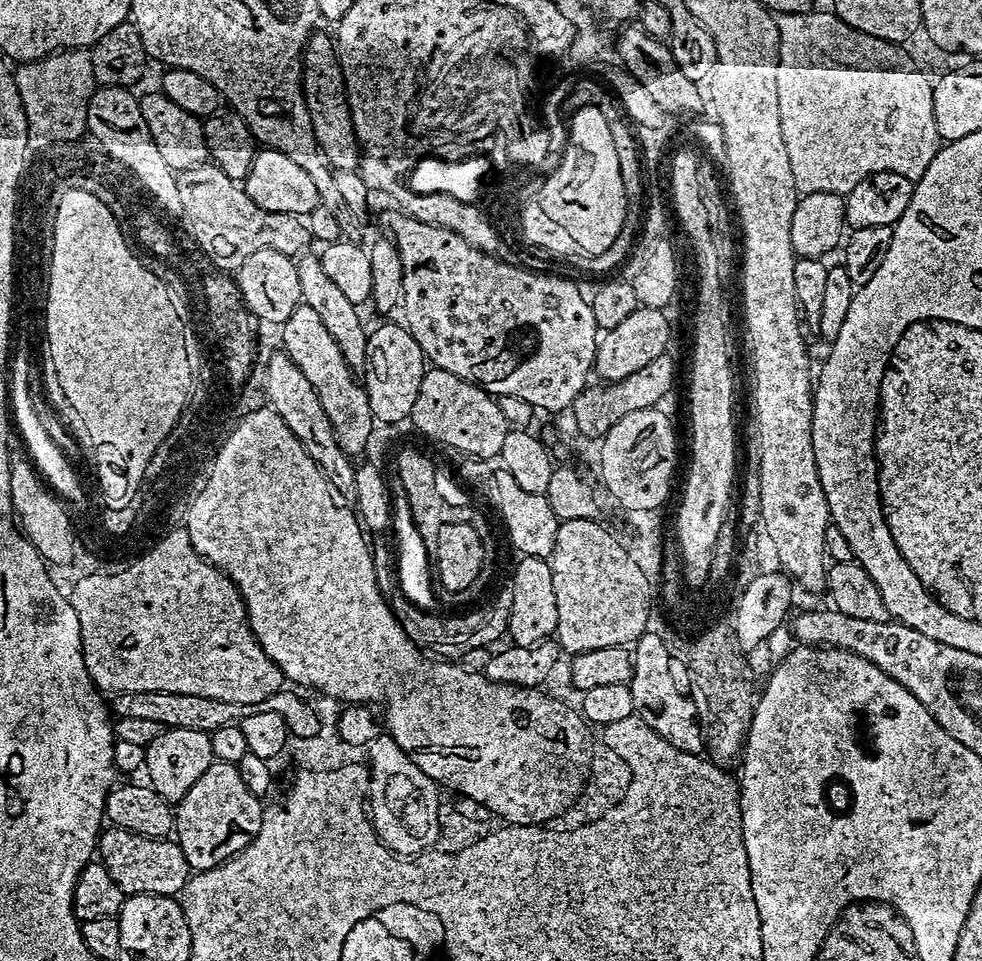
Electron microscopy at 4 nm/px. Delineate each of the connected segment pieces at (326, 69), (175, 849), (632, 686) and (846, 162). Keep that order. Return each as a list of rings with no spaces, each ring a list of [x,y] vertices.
[[[317,30],[306,42],[300,81],[306,98],[306,110],[310,112],[310,126],[314,126],[314,138],[322,154],[326,156],[326,162],[336,172],[357,171],[361,153],[356,143],[356,131],[352,126],[342,66],[333,37],[329,33],[327,36],[323,30]]]
[[[108,826],[100,833],[98,859],[110,870],[114,882],[125,896],[134,894],[162,894],[179,897],[188,884],[190,869],[186,862],[186,854],[182,854],[182,846],[175,839],[150,838],[142,834],[134,834],[125,828]]]
[[[645,631],[639,640],[635,641],[632,652],[632,679],[628,681],[630,694],[634,694],[635,715],[650,726],[670,746],[674,746],[683,752],[695,752],[697,754],[705,751],[705,734],[702,731],[701,721],[698,713],[690,710],[690,702],[681,699],[676,692],[669,676],[668,655],[664,653],[663,638],[659,631]]]
[[[809,10],[798,14],[779,13],[776,16],[778,38],[780,39],[780,57],[778,58],[778,110],[782,114],[782,138],[786,138],[786,151],[790,154],[790,170],[794,173],[796,191],[800,194],[818,194],[829,192],[845,197],[862,178],[870,178],[870,174],[893,172],[910,178],[913,182],[926,174],[926,166],[934,162],[936,153],[942,147],[938,134],[938,126],[934,126],[934,98],[932,97],[933,81],[907,56],[899,44],[891,44],[882,38],[870,38],[870,34],[862,34],[862,30],[854,30],[854,26],[846,26],[831,10],[816,12]]]

